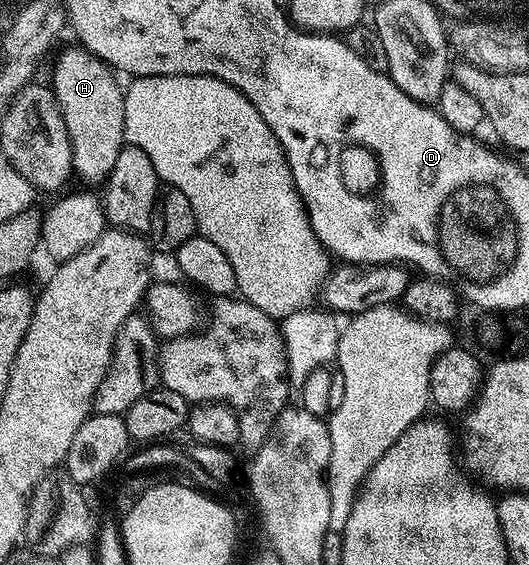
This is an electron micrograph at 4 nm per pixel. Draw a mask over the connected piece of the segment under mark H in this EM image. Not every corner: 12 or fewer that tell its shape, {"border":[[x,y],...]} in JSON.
{"border":[[74,47],[51,80],[73,173],[97,186],[127,143],[114,70]]}

